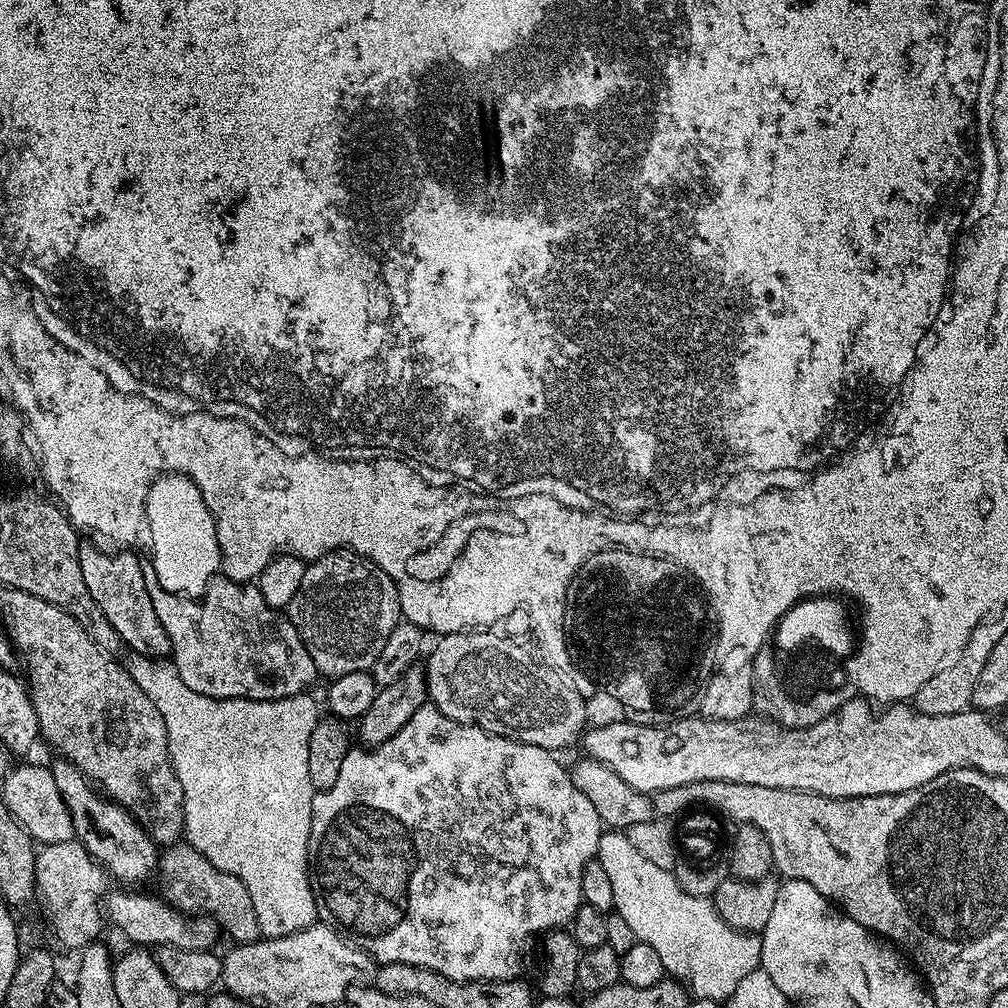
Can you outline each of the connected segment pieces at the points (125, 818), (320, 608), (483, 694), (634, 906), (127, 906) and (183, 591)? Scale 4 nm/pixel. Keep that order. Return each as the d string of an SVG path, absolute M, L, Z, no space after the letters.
M67 762L59 763L51 765L54 782L58 782L58 790L70 810L72 831L75 839L80 841L80 845L90 853L93 860L104 869L105 873L113 881L125 880L128 883L125 885L136 886L139 885L136 884L139 880L146 879L151 872L153 875L158 868L158 845L148 837L146 829L128 813L128 809L98 794L97 789L93 787L88 777L83 776L73 764Z
M351 550L328 552L322 558L311 561L306 574L302 574L298 594L294 594L288 603L286 615L298 630L310 658L314 658L317 673L327 678L369 671L386 645L391 631L402 620L396 583L373 560Z
M465 630L462 632L449 632L441 635L440 640L436 644L436 649L428 656L428 664L426 663L426 675L428 677L428 700L442 714L446 714L446 718L450 718L459 724L475 724L478 728L485 728L490 734L495 736L504 736L508 740L517 740L520 744L529 744L530 746L538 746L549 750L557 750L556 748L568 748L572 743L579 741L586 731L588 720L588 708L584 705L585 697L576 691L563 675L557 669L549 666L547 663L532 664L532 656L524 648L519 648L512 640L507 640L504 636L499 636L496 630Z
M601 831L596 859L600 861L602 870L606 870L606 878L610 878L614 890L615 915L626 918L626 923L630 925L630 930L634 930L639 943L654 946L658 958L662 958L665 973L681 981L695 999L727 1002L730 994L738 990L742 978L746 978L746 974L754 974L754 970L760 967L759 935L731 928L720 917L715 903L709 897L695 896L682 890L675 875L669 869L654 866L654 862L642 858L642 854L634 850L634 842L630 842L623 831Z
M124 890L128 892L109 891L103 897L104 912L108 920L116 928L121 928L136 946L163 946L169 944L175 948L198 950L211 949L218 934L218 925L210 915L188 915L172 904L159 900L154 896L143 896L140 890Z
M165 473L158 476L153 480L151 487L147 492L147 498L144 504L145 511L145 523L146 530L150 532L150 542L152 544L152 568L150 564L150 572L154 577L156 575L156 580L158 583L159 591L169 592L175 596L187 596L189 598L200 598L203 597L204 591L208 589L208 585L212 583L213 580L217 579L218 573L221 571L222 565L220 563L220 547L218 546L217 538L217 526L216 520L213 517L212 512L205 504L205 499L202 498L201 491L198 490L197 484L194 483L192 479L188 476L183 476L180 473Z

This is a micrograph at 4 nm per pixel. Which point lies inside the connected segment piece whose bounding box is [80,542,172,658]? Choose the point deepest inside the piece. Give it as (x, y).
(115, 578)

